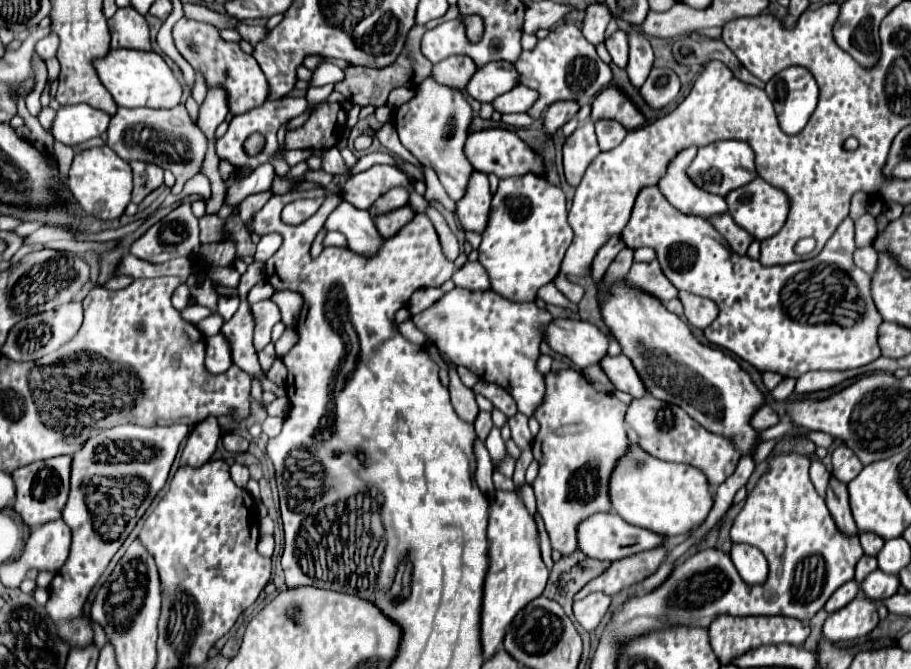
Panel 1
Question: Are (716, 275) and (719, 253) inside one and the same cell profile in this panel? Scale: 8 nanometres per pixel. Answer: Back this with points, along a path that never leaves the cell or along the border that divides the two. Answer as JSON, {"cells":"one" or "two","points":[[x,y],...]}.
{"cells":"one","points":[[717,260]]}

